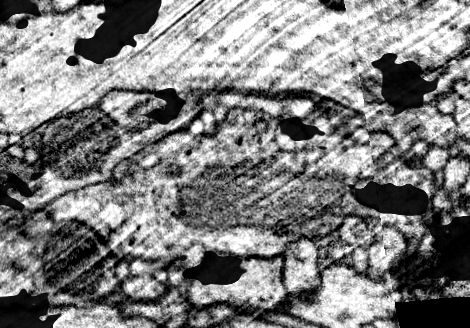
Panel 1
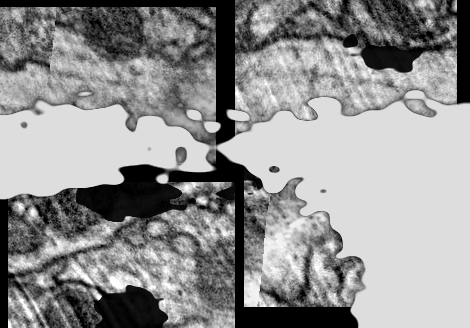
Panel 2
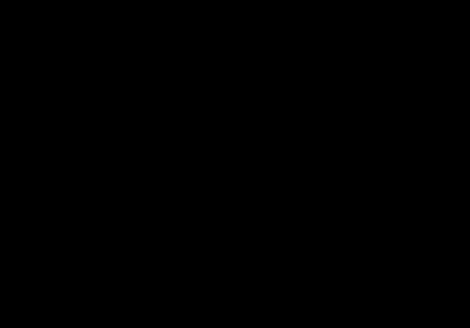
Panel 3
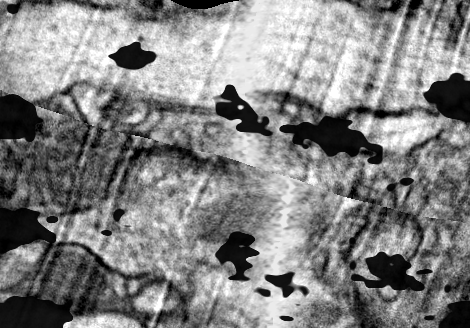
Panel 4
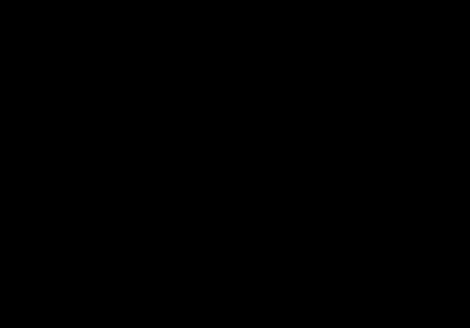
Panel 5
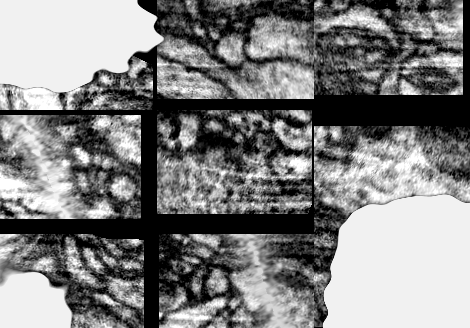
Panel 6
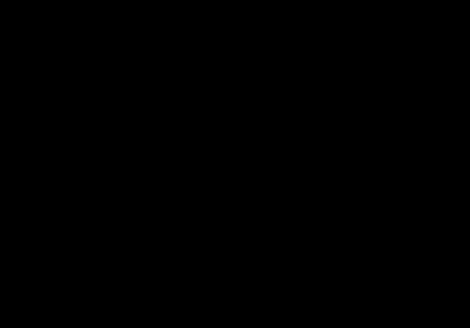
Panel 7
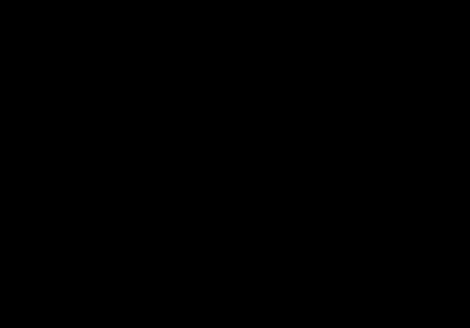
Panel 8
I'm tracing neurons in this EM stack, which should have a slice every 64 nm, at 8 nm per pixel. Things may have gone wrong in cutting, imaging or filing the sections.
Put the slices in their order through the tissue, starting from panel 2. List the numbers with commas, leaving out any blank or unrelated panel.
2, 1, 4, 6

